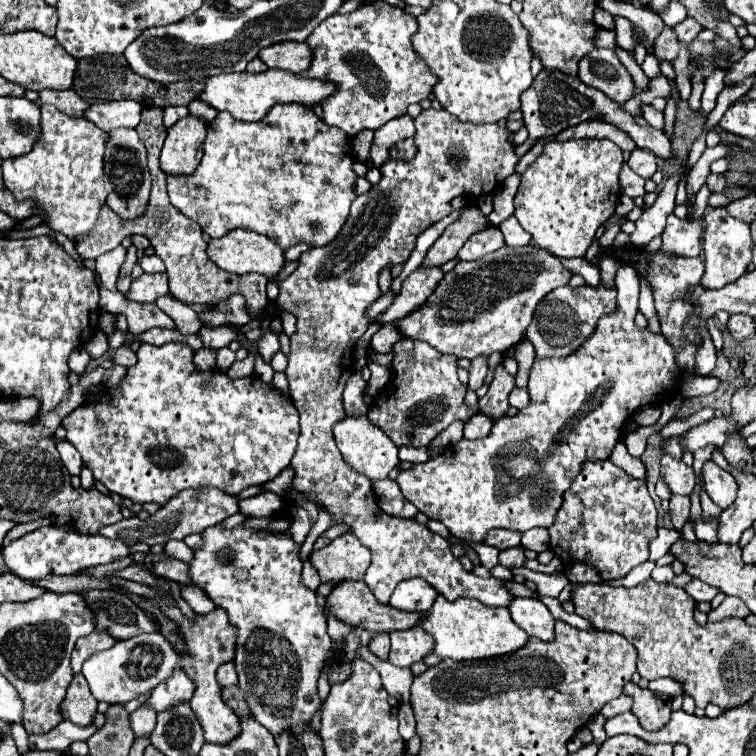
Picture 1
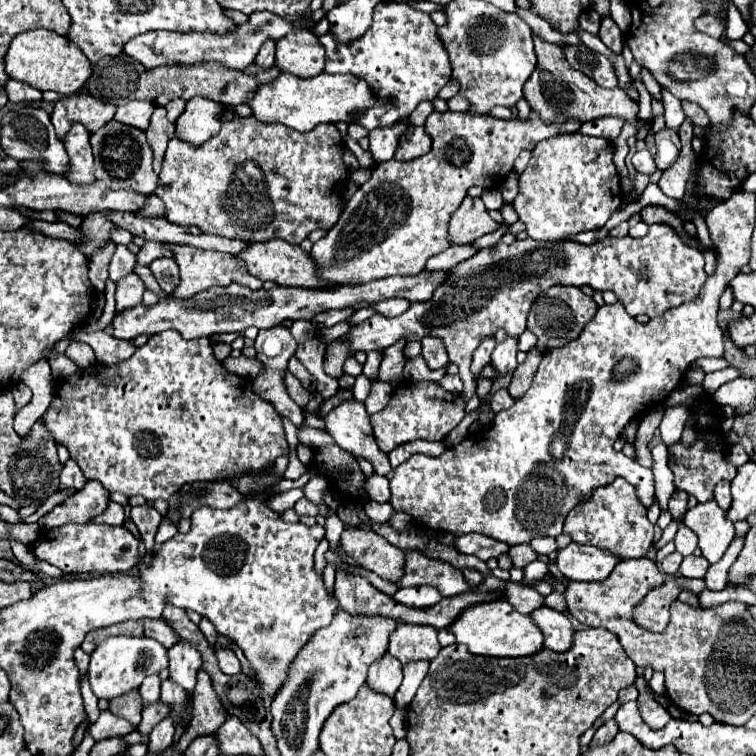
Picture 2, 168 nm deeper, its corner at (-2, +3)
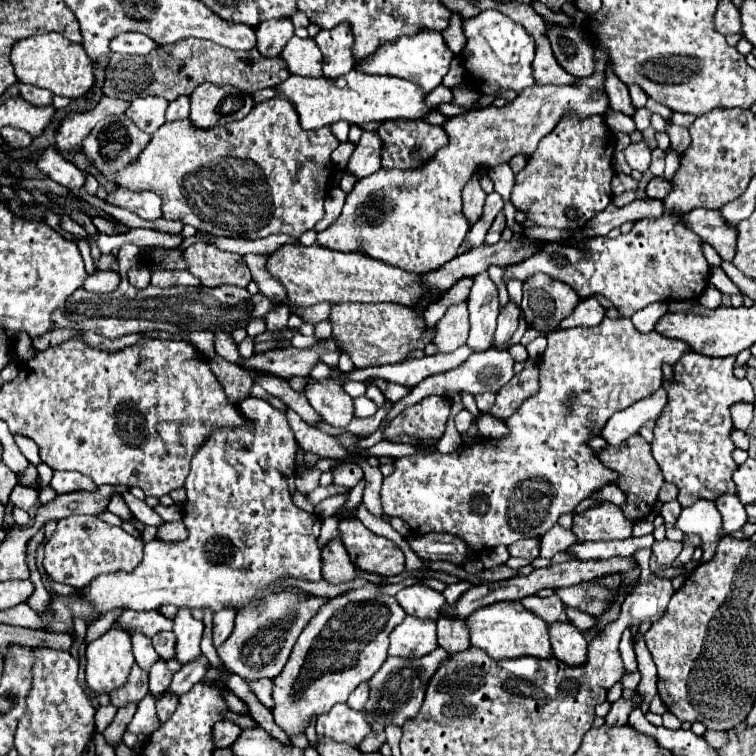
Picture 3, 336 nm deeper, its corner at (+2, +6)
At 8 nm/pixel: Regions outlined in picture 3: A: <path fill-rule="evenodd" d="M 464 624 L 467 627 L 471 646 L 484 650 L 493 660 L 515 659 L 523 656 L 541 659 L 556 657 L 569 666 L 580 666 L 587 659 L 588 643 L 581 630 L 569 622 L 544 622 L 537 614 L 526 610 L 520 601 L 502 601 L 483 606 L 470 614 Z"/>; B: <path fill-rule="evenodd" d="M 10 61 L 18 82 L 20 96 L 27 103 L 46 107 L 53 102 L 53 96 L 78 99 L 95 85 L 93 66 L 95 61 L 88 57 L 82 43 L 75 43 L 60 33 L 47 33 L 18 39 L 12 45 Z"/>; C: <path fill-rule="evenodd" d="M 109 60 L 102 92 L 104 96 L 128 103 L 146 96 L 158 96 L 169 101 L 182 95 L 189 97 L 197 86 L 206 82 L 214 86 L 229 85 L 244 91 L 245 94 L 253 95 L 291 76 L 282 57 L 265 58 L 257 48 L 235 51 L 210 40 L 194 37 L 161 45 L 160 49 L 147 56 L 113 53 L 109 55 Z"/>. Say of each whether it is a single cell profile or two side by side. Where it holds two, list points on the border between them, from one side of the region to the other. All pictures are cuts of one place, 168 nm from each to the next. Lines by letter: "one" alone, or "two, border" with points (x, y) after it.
A: two, border (548, 623), (548, 636), (553, 656)
B: two, border (20, 83), (30, 83), (34, 86), (44, 87), (54, 94)
C: one

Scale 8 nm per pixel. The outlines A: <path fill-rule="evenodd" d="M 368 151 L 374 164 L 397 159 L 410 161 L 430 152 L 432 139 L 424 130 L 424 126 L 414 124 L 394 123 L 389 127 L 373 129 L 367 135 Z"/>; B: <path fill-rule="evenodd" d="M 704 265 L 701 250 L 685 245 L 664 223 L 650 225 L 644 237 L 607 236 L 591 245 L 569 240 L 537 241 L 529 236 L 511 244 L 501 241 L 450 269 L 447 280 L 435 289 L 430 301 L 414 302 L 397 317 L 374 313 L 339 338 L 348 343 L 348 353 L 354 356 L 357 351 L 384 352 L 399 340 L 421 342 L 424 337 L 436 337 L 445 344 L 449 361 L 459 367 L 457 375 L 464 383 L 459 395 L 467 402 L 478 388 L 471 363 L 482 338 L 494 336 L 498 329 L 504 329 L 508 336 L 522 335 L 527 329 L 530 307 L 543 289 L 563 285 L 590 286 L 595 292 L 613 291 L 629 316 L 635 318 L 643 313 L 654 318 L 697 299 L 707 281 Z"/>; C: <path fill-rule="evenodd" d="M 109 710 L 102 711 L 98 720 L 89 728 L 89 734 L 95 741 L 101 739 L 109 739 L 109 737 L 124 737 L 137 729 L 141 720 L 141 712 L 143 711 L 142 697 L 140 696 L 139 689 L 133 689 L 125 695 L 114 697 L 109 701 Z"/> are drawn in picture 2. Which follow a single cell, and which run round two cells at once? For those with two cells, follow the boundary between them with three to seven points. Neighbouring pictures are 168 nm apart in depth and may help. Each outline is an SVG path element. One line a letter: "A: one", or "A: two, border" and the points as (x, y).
A: two, border (407, 125), (398, 137), (397, 146), (393, 154), (394, 157)
B: one
C: two, border (108, 710), (122, 718), (136, 726)

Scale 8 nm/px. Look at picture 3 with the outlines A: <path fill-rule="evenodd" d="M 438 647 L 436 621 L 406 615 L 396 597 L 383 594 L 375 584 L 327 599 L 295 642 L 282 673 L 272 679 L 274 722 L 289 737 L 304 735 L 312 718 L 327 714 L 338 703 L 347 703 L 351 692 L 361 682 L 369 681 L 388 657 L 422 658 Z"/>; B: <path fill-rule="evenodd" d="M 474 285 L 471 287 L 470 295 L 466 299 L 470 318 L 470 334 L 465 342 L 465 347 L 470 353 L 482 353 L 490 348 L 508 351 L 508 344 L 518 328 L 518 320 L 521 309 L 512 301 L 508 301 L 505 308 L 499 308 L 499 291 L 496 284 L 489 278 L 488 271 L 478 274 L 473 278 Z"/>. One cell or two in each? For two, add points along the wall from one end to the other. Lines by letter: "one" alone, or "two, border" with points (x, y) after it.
A: two, border (406, 615), (388, 635), (387, 654), (389, 656)
B: two, border (501, 309), (496, 319), (492, 339), (493, 346)

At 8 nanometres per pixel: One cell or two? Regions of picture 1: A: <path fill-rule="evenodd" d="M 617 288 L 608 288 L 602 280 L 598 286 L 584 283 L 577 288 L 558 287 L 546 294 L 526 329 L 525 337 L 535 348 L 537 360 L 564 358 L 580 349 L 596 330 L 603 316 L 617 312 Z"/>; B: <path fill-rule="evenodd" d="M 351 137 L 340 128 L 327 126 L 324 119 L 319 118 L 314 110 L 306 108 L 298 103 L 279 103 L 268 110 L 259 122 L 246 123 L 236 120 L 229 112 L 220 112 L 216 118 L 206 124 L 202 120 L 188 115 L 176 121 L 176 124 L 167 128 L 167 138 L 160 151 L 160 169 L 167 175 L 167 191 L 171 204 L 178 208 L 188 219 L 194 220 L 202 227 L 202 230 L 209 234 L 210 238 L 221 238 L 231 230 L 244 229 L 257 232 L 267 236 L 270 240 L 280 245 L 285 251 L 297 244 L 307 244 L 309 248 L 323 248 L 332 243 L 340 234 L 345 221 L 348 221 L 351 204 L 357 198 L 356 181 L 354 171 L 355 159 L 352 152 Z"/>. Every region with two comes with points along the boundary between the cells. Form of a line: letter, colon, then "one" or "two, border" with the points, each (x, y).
A: one
B: two, border (207, 124), (202, 142), (201, 159), (193, 172), (167, 176)

